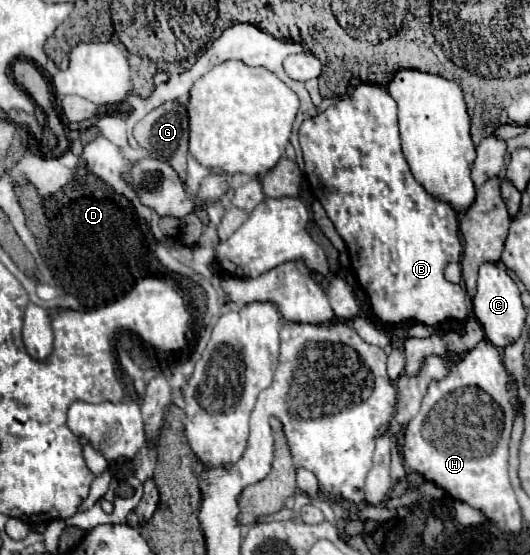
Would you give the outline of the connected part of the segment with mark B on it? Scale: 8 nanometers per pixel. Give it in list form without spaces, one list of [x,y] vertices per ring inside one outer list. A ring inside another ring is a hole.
[[[360,84],[350,96],[340,98],[318,116],[304,120],[298,130],[298,140],[310,190],[324,206],[348,250],[356,252],[360,262],[360,270],[356,270],[358,280],[368,292],[374,314],[382,322],[400,324],[410,320],[426,326],[438,326],[446,320],[466,320],[466,290],[458,284],[450,284],[442,274],[446,264],[458,262],[462,254],[458,216],[448,202],[434,198],[414,180],[400,150],[396,114],[396,102],[386,88],[376,84]]]

